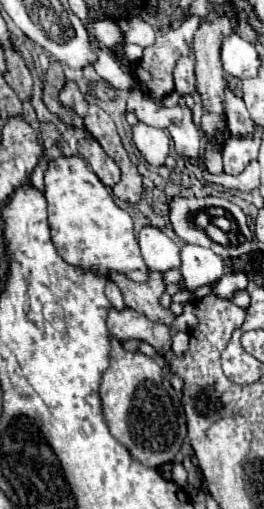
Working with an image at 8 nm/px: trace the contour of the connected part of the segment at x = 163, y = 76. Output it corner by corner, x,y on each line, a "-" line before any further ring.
190,16
186,20
182,20
182,24
178,28
164,28
162,34
156,38
156,42
148,48
144,48
144,56
136,62
134,68
134,76
136,80
146,88
146,94
154,100
156,106
164,106
164,96
170,94
174,90
174,82
172,82
172,66
176,64
176,60
180,56
188,56
190,48
192,48
192,36
198,28
202,18
198,16

